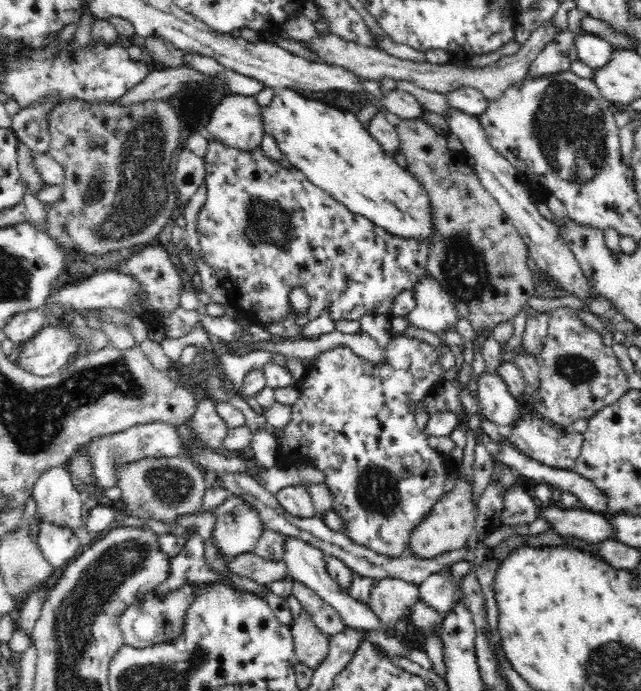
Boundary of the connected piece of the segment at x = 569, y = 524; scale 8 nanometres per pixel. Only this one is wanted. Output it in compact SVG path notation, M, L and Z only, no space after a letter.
M580 506L572 509L540 507L540 515L553 526L553 530L562 538L577 538L594 544L618 541L611 517L606 513L592 510L586 512L586 508Z

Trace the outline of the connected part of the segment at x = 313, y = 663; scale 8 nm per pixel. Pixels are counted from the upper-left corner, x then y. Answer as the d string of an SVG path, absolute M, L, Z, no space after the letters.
M306 610L291 626L295 653L299 662L311 669L320 666L328 656L331 637L319 629Z

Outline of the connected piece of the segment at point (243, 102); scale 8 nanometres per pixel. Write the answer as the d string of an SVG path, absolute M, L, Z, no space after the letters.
M232 94L214 109L206 132L240 150L254 150L265 135L263 107L254 96Z

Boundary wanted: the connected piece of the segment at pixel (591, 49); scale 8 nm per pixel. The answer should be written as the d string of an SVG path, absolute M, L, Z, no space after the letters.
M584 33L576 35L575 50L578 59L593 70L602 69L612 62L614 46L603 40L601 36Z

